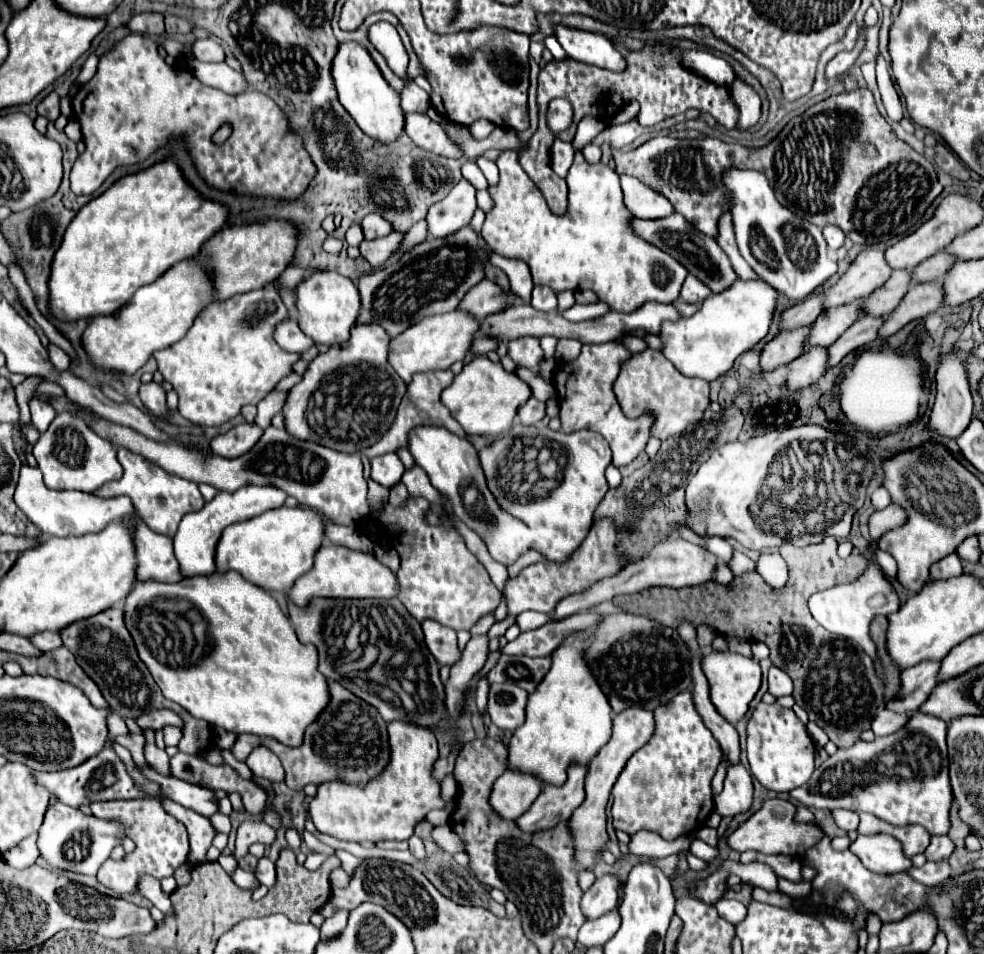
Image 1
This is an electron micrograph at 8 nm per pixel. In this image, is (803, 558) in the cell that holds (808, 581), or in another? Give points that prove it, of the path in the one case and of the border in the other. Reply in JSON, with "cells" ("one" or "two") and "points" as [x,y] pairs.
{"cells":"one","points":[[805,570]]}

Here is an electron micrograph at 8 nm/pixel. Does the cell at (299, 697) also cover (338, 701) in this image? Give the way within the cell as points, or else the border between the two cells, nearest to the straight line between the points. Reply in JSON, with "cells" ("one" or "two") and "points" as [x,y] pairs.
{"cells":"two","points":[[302,737],[305,729],[317,719],[318,712],[321,712],[322,708],[325,708],[328,703],[327,680]]}

